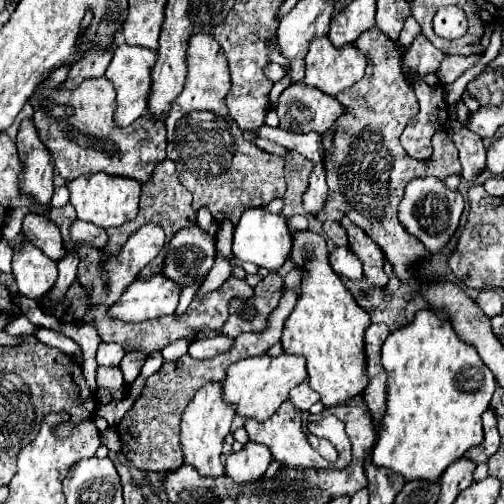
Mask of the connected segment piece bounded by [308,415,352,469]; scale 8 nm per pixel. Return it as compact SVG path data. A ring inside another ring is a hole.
M330 415L319 422L310 422L308 429L312 434L328 440L336 447L338 459L333 464L335 469L343 469L350 464L352 460L351 443L342 421Z

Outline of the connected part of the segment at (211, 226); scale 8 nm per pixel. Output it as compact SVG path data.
M201 208L201 210L197 212L197 226L205 228L205 232L209 232L209 236L215 236L215 234L217 234L217 222L213 220L211 212L205 210L205 208Z

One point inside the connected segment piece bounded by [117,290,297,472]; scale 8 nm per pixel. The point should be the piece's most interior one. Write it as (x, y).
(149, 431)

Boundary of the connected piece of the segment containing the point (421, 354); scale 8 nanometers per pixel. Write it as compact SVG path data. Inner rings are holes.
M433 310L417 312L409 326L389 334L383 344L381 364L387 372L387 410L383 414L383 424L379 424L379 438L375 442L371 462L377 468L391 468L407 482L437 482L447 466L463 458L467 450L483 440L481 414L489 408L489 400L496 388L495 376L481 362L477 350L461 342L451 324Z

